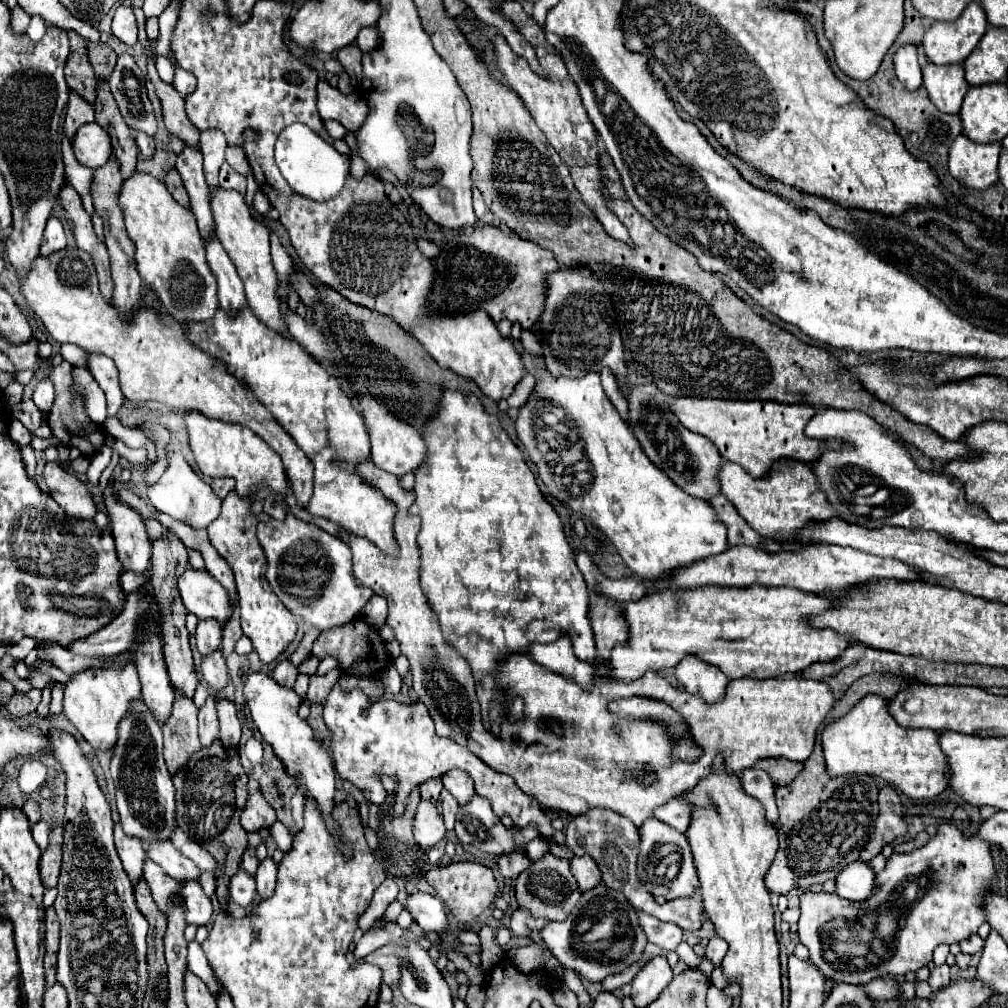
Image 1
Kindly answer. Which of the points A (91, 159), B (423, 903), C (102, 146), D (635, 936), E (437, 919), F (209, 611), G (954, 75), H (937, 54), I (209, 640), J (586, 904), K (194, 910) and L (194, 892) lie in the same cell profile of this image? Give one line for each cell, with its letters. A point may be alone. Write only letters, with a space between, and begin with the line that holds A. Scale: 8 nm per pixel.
A C
B E
D J
F
G
H
I
K L

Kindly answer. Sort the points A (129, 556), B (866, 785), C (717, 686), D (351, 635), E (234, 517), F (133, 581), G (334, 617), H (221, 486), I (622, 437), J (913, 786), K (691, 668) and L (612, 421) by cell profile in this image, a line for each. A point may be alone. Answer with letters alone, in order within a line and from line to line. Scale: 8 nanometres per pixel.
A
B
C K
D
E
F
G
H
I L
J

